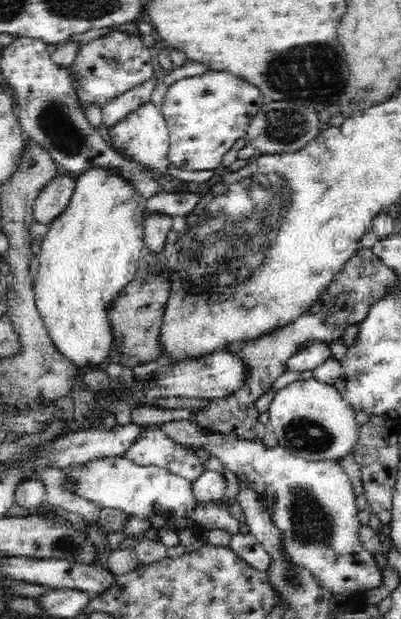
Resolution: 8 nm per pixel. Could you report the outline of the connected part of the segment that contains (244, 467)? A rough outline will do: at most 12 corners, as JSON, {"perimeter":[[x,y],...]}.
{"perimeter":[[156,424],[208,450],[257,493],[288,561],[332,593],[382,585],[360,542],[357,494],[336,460],[310,461]]}

